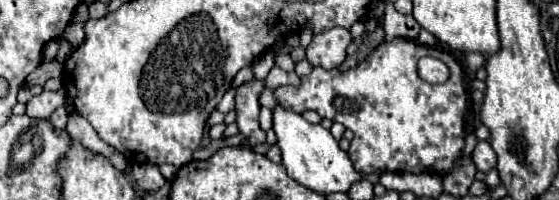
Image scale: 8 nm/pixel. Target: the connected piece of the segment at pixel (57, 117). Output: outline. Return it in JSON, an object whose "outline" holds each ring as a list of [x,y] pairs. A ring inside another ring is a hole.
{"outline":[[[61,106],[61,108],[57,108],[53,114],[51,114],[51,124],[55,126],[55,128],[59,128],[59,130],[63,130],[65,128],[65,124],[67,124],[67,120],[69,120],[69,114],[67,114],[67,110]]]}

